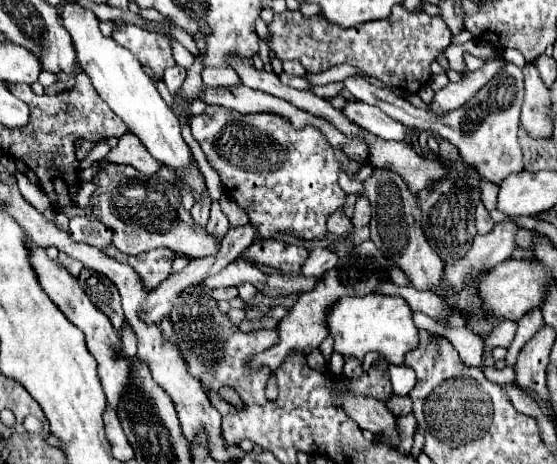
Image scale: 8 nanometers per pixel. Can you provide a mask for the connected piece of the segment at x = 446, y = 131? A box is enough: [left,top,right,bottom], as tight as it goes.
[344,62,524,186]

